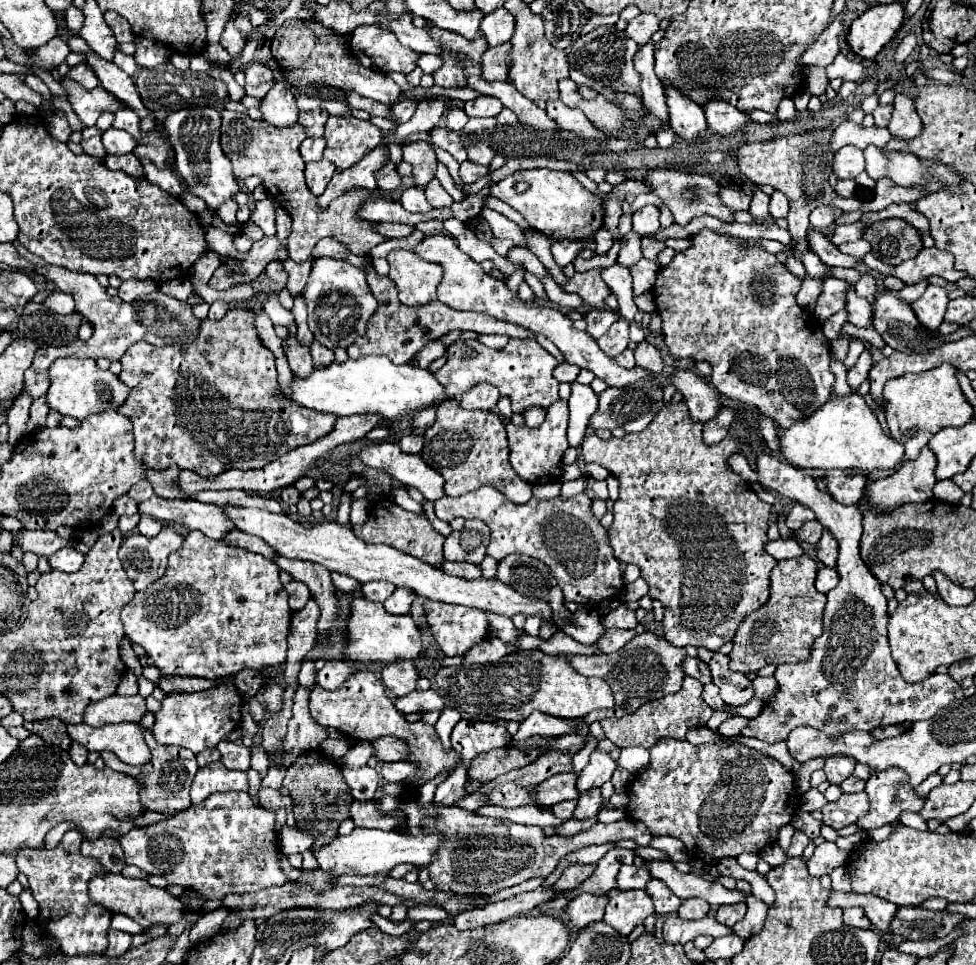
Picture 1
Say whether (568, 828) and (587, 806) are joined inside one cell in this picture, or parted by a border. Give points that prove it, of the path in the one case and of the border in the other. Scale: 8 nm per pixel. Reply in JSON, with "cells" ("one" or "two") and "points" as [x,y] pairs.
{"cells":"two","points":[[573,817],[576,818],[576,820],[586,820],[587,818],[592,818],[593,816],[596,816]]}

